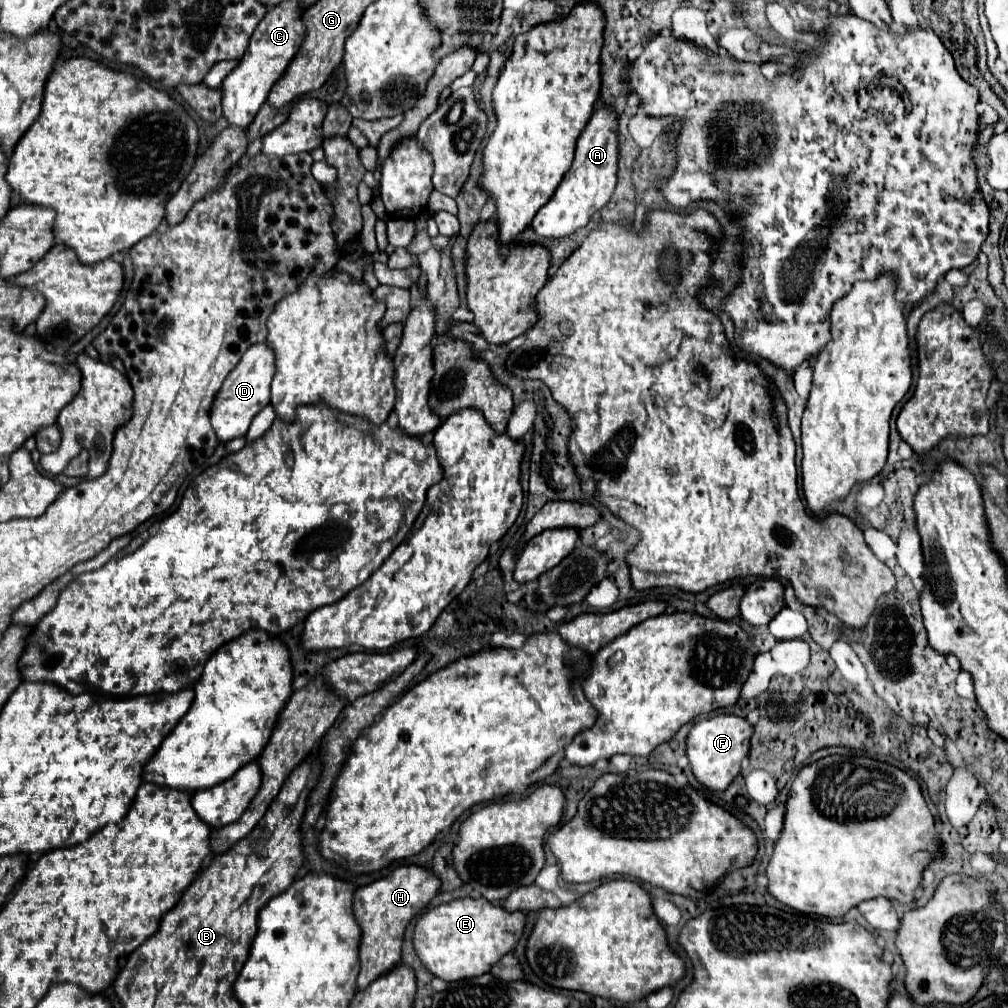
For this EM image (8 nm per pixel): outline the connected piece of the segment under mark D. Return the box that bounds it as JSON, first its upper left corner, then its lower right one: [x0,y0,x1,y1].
[210,342,276,442]

